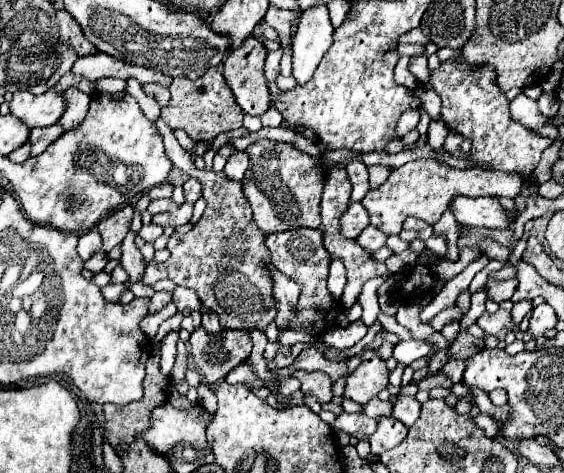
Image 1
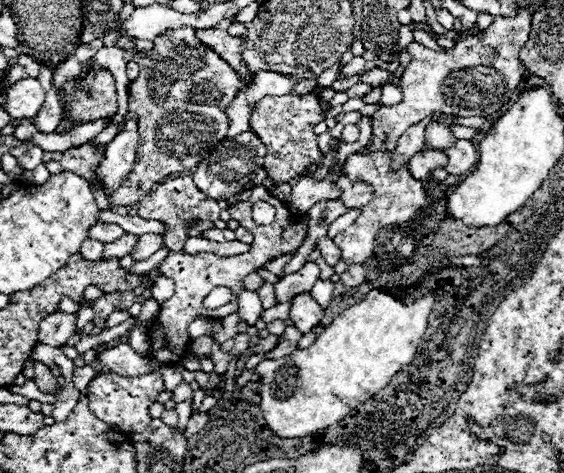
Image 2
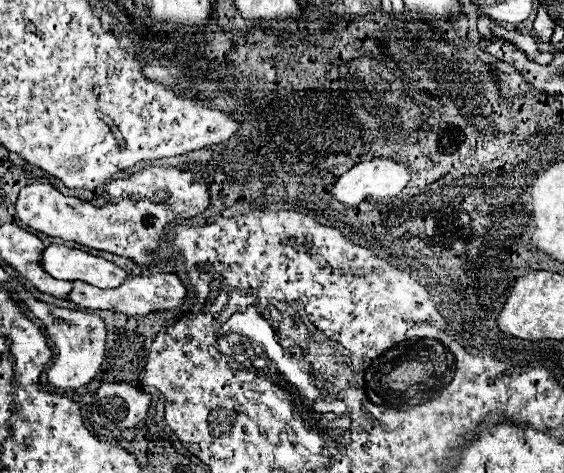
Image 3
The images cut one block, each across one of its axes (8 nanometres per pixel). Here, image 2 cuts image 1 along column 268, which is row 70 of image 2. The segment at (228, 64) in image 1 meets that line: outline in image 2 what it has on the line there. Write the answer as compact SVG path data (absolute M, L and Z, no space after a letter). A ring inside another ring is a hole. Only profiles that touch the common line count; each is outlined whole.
M104 68L88 72L80 82L68 82L64 86L64 98L64 108L80 122L110 118L118 112L114 78Z

